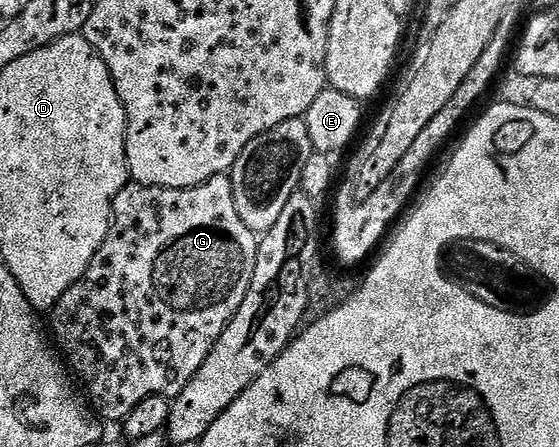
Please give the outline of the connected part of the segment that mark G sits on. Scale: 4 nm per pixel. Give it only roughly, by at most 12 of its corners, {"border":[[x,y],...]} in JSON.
{"border":[[233,180],[129,184],[51,311],[120,423],[199,372],[253,277]]}

